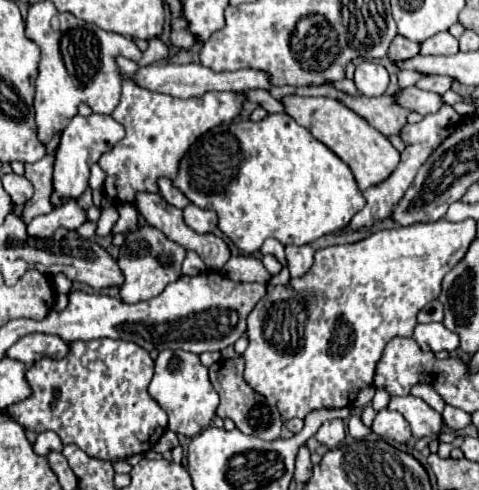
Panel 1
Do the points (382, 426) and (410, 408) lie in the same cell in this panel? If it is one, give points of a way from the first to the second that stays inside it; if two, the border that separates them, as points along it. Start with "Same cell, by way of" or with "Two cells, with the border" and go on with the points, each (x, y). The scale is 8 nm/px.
Two cells, with the border (387, 408), (392, 411), (398, 411), (398, 413), (404, 416), (404, 419), (410, 424), (413, 439)

